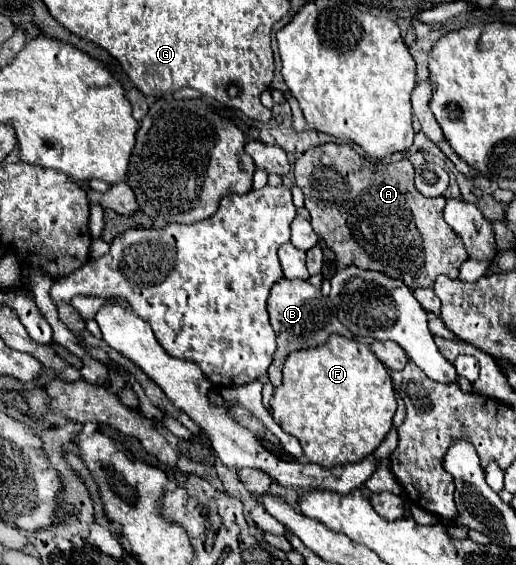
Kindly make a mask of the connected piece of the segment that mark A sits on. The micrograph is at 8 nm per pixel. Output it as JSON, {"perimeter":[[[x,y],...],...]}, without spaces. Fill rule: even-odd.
{"perimeter":[[[324,143],[310,147],[294,163],[296,183],[304,191],[304,207],[310,211],[310,223],[320,239],[336,253],[340,265],[356,265],[368,271],[380,271],[388,277],[402,279],[408,289],[432,287],[438,275],[458,279],[468,251],[462,239],[444,223],[442,209],[446,199],[428,199],[414,187],[414,167],[408,159],[394,163],[374,163],[358,155],[350,145]]]}

